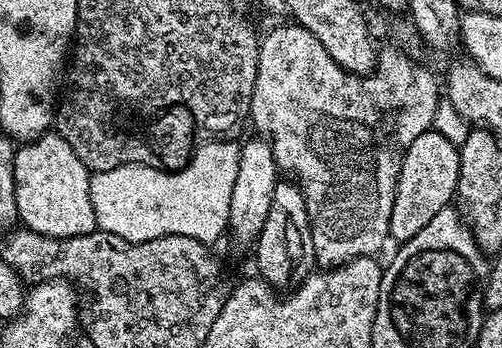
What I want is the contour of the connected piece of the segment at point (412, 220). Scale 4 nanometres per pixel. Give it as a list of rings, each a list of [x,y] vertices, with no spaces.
[[[431,128],[412,144],[408,144],[408,152],[402,161],[398,173],[396,200],[392,200],[392,220],[390,221],[390,238],[401,244],[412,240],[436,212],[447,209],[455,201],[458,193],[458,177],[460,176],[459,147],[450,138],[445,138],[438,128]]]

